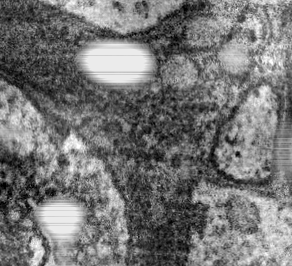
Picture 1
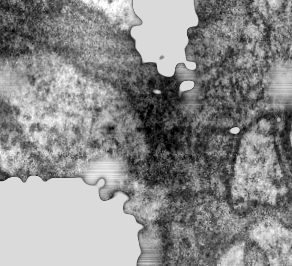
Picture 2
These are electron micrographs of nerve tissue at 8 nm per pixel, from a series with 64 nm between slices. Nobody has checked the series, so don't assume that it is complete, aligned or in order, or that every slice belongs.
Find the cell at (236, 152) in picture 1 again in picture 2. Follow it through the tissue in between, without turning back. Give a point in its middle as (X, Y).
(258, 177)

